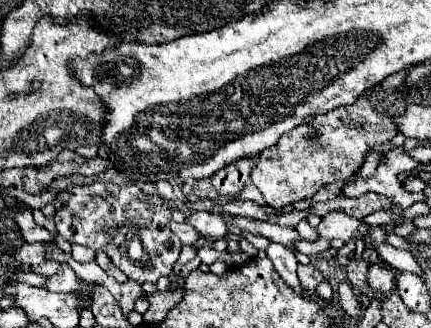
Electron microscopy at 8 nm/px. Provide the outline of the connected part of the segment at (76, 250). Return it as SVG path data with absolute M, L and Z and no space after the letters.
M72 246L72 258L78 262L90 262L96 258L96 252L90 248L82 248L82 246Z

